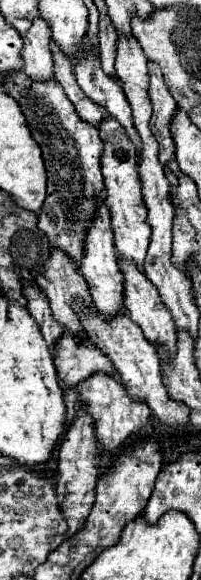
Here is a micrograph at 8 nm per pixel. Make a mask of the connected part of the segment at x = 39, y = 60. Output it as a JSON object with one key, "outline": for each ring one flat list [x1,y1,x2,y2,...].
{"outline":[[41,17,35,19,31,29,23,37,25,47,21,51,21,57,25,59,23,73,35,81,51,81,53,75,53,55,51,55,51,29,47,27,47,21]]}

